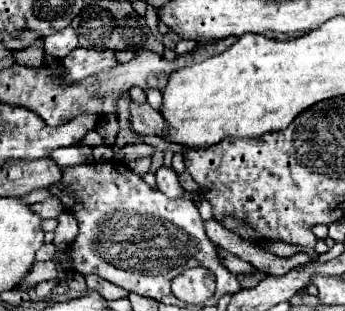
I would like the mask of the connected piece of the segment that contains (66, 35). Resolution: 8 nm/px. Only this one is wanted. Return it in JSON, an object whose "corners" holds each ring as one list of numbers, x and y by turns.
{"corners":[[66,27,54,35,44,37,44,51,56,59,66,57,76,47,78,47,78,37,72,27]]}

